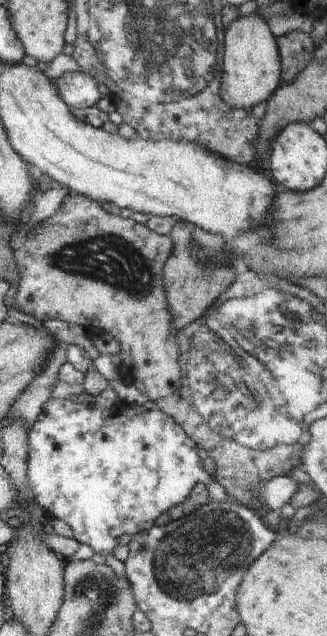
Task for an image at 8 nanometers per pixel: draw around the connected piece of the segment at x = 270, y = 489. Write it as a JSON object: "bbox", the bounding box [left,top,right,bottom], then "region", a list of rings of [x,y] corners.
{"bbox":[258,476,298,511],"region":[[[276,476],[258,484],[260,505],[280,511],[298,490],[297,482],[289,476]]]}

